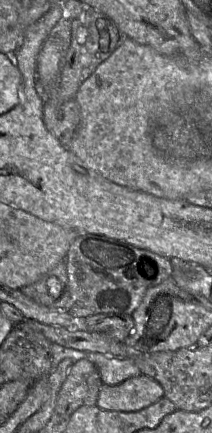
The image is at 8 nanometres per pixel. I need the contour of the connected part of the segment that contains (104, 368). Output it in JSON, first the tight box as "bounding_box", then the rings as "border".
{"bounding_box":[88,353,141,385],"border":[[[88,353],[88,355],[88,359],[99,371],[102,384],[119,385],[125,380],[141,374],[132,359],[110,357],[100,353]]]}

